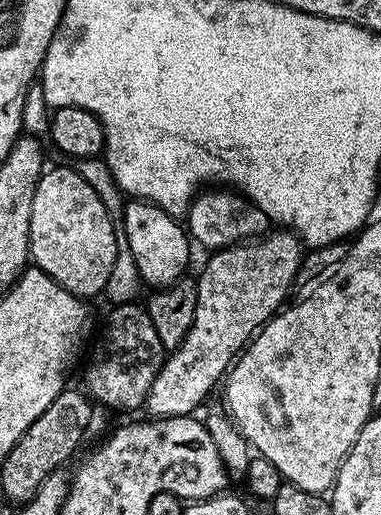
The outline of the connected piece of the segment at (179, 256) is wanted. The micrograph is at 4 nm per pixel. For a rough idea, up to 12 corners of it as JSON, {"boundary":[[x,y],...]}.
{"boundary":[[150,201],[124,206],[140,280],[186,276],[186,226]]}

